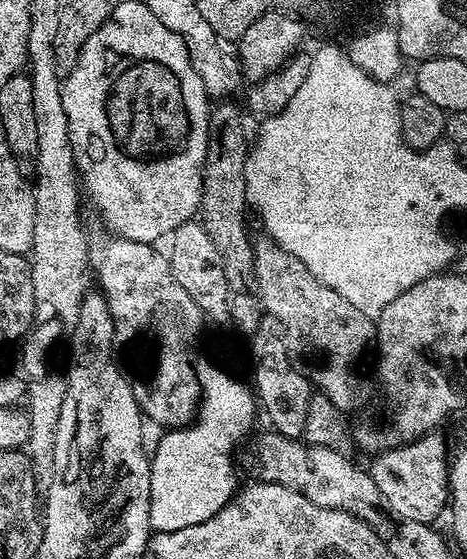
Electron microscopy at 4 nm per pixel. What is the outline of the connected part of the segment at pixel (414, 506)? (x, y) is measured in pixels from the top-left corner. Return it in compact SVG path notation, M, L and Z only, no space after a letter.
M434 431L418 441L410 441L397 449L387 449L371 466L371 474L388 512L402 522L430 524L451 501L449 487L450 454L445 454L445 441Z

